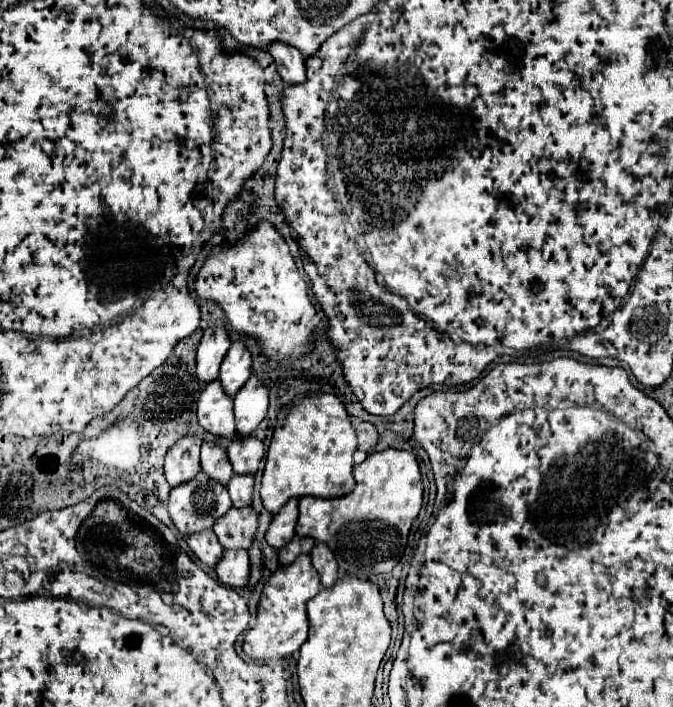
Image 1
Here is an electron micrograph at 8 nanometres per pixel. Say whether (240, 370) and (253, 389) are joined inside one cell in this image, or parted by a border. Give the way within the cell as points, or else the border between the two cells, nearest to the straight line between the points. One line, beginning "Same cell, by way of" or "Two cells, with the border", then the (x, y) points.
Two cells, with the border (233, 397), (238, 393), (238, 390), (240, 390), (240, 388), (242, 388), (242, 386), (246, 384), (246, 382), (250, 379), (250, 376), (253, 373)

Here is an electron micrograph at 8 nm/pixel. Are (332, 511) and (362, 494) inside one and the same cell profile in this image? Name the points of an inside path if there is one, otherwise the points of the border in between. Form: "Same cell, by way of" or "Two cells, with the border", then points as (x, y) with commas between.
Same cell, by way of (350, 511)

